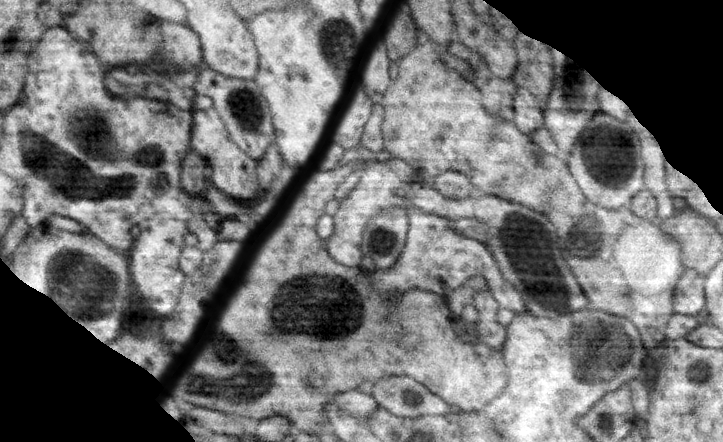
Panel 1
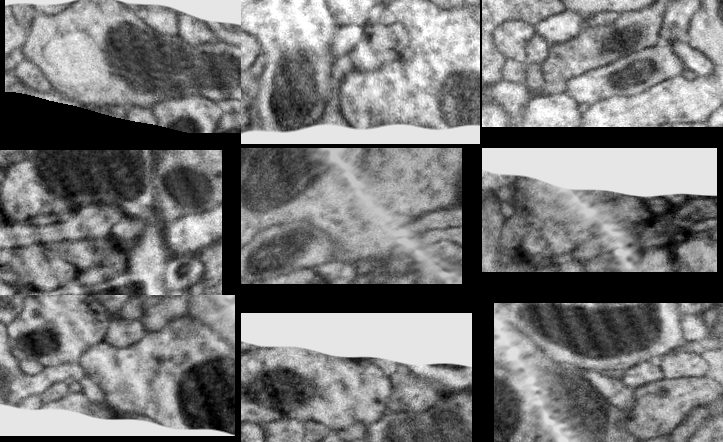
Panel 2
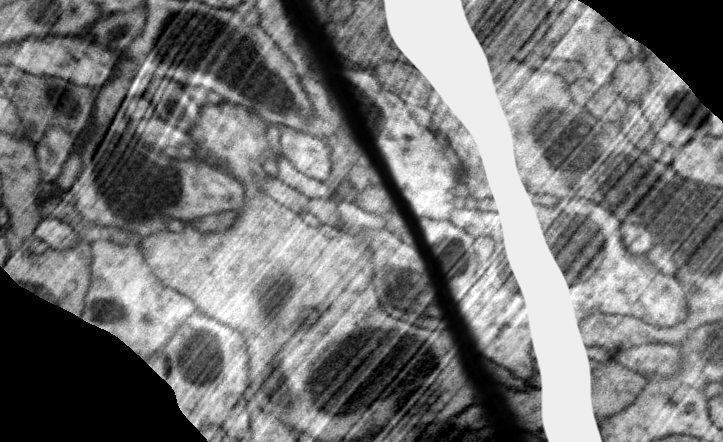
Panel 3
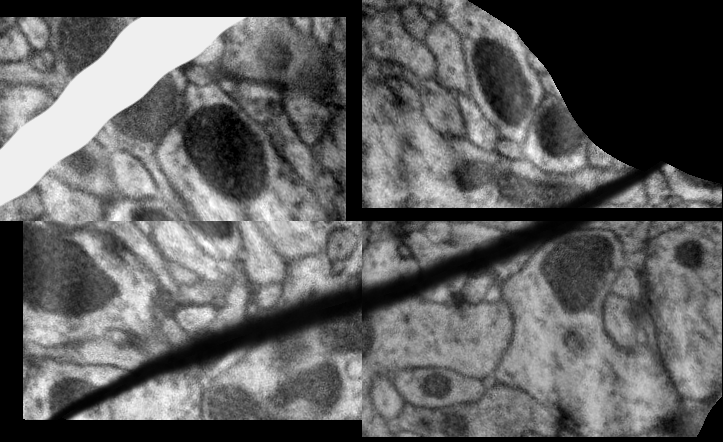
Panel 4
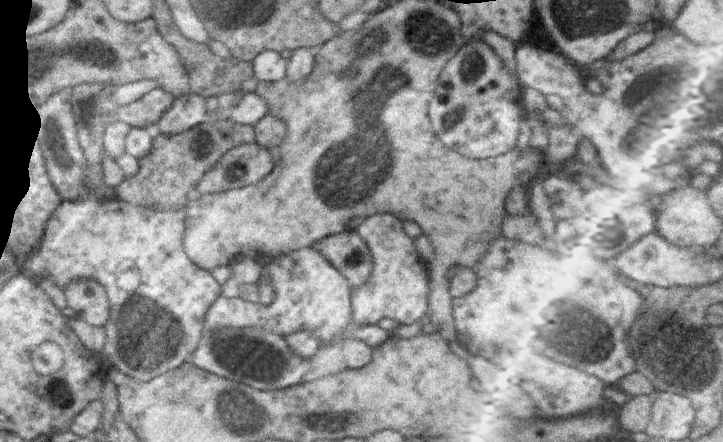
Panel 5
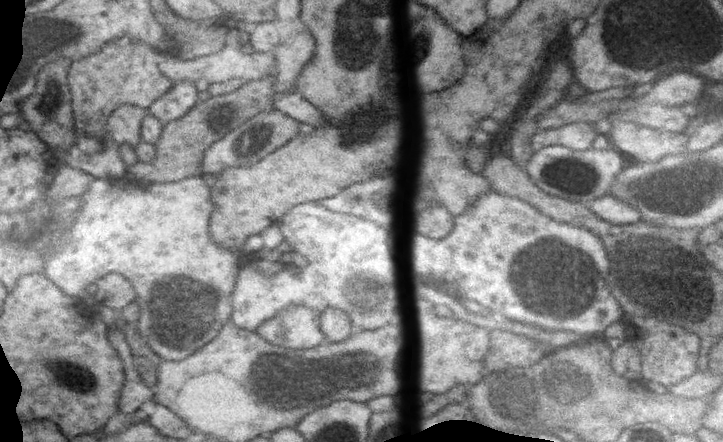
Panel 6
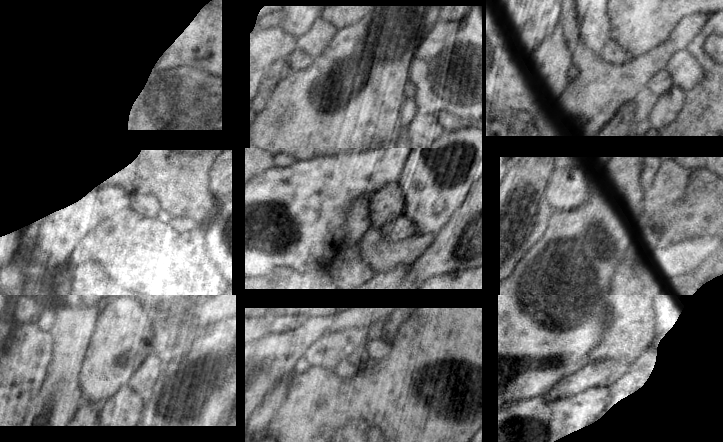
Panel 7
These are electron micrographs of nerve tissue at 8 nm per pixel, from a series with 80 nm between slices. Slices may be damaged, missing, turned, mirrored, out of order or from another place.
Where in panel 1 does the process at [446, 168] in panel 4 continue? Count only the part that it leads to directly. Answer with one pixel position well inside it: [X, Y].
[627, 264]

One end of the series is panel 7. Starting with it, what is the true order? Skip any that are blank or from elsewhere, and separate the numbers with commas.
7, 3, 2, 6, 4, 5, 1

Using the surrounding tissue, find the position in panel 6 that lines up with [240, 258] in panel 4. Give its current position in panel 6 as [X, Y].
[521, 161]

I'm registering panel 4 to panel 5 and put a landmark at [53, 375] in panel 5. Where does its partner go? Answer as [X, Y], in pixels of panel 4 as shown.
[681, 269]

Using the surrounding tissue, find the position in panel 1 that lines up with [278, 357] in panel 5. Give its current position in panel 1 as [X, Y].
[515, 235]

